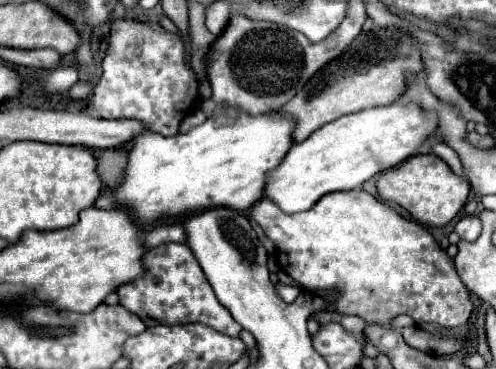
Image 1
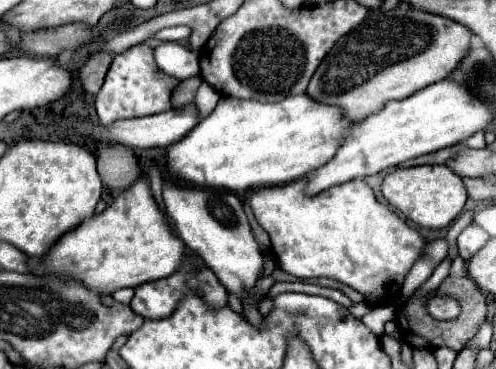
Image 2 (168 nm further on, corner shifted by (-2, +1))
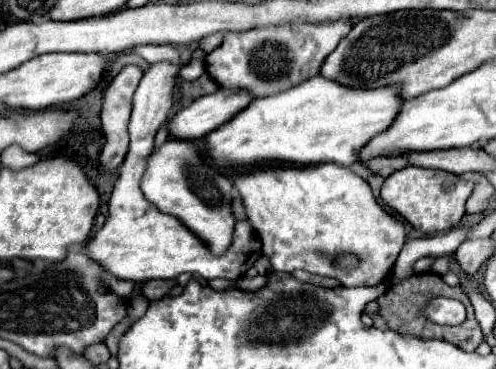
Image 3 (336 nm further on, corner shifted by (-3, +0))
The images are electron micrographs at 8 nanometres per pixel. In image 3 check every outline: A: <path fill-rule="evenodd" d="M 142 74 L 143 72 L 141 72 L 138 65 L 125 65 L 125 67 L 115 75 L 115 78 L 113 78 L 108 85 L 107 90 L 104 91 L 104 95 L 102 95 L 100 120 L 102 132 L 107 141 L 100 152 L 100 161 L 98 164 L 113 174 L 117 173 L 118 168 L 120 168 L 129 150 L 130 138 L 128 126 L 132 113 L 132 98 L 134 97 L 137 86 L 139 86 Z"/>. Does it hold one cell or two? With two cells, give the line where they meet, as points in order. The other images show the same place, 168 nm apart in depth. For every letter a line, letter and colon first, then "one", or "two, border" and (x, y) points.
A: one

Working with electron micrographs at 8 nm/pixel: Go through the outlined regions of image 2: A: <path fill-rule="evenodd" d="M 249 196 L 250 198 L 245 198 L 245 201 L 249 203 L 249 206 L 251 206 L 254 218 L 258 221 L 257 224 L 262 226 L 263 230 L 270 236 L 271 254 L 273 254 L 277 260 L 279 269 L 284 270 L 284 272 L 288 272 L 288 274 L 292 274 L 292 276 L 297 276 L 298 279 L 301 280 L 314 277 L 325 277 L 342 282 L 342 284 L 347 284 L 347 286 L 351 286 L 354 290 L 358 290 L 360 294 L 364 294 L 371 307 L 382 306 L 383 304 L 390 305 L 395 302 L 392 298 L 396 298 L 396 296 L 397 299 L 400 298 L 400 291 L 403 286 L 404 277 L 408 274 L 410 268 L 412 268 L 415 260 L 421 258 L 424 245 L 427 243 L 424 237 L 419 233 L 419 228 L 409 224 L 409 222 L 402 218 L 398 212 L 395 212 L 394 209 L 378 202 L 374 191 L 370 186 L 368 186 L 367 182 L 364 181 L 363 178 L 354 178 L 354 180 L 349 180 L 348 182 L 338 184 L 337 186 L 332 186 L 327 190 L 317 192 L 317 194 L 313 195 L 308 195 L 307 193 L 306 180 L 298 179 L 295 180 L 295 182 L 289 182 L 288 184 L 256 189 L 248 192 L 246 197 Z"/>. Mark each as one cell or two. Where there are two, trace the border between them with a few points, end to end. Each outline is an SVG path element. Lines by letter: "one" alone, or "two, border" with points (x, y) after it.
A: one

